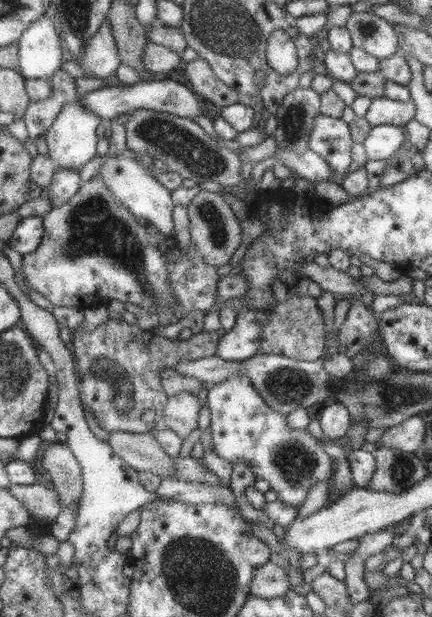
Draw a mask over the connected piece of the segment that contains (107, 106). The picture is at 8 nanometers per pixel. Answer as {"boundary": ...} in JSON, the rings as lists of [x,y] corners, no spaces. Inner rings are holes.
{"boundary":[[[164,76],[159,81],[139,81],[133,85],[123,87],[103,87],[95,89],[79,99],[88,110],[97,114],[101,119],[114,119],[122,114],[127,114],[134,109],[152,109],[161,111],[178,117],[193,119],[203,113],[201,100],[197,94],[193,94],[186,86],[172,81]]]}

